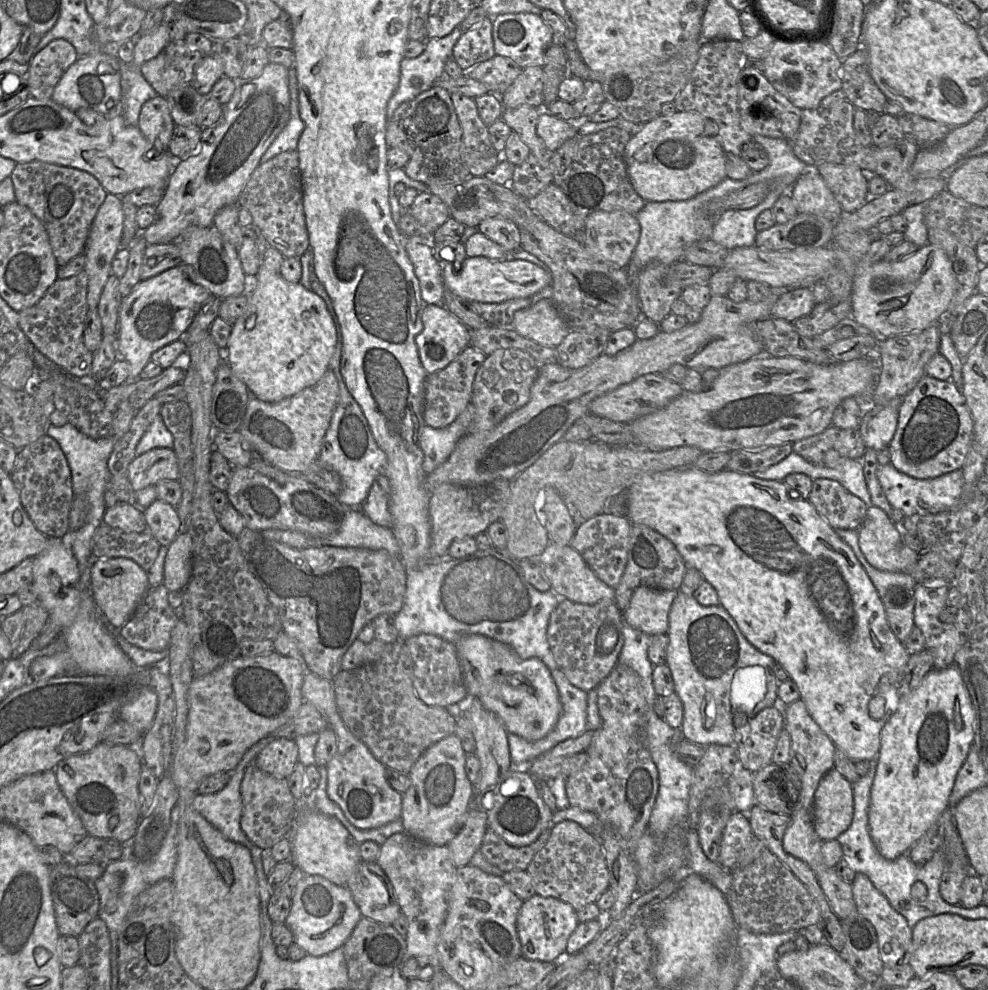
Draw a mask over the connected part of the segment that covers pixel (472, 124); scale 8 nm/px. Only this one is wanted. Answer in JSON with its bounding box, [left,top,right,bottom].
[450,93,502,177]

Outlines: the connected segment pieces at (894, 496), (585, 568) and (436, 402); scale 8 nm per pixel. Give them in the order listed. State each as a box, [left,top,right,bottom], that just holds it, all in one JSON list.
[[877,463,964,517],[539,543,615,604],[424,346,486,429]]

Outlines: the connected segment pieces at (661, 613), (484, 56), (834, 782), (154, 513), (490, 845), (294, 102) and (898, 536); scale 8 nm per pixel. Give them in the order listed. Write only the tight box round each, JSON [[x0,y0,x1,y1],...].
[[622,587,677,636],[453,17,496,75],[815,768,853,841],[143,500,182,546],[480,827,551,872],[260,56,304,163],[858,506,918,573]]

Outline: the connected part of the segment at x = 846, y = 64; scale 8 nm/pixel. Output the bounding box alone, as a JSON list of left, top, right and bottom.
[842,47,887,113]

